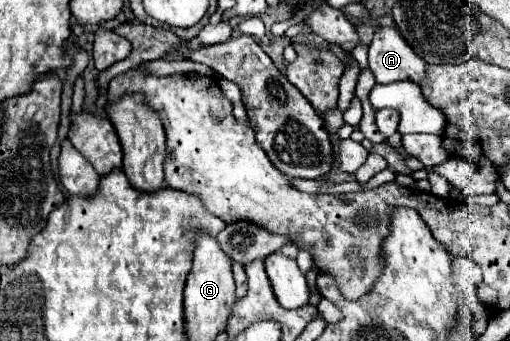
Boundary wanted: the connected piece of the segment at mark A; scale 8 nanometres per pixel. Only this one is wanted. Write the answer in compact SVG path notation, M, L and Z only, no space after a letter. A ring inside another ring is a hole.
M396 27L376 29L368 47L368 63L377 83L412 81L422 85L426 79L426 61L404 43Z

